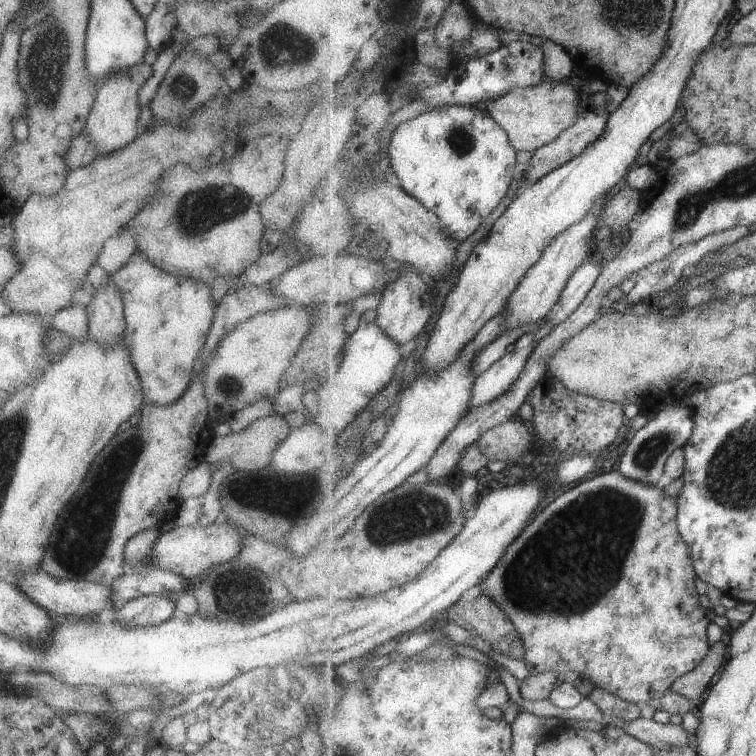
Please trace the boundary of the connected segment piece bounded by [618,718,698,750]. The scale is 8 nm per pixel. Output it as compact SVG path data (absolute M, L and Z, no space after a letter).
M638 718L634 722L625 721L623 727L618 728L626 730L630 736L638 738L641 742L650 744L652 747L664 748L664 750L672 750L682 744L698 745L696 734L692 736L682 725L659 724L653 719Z

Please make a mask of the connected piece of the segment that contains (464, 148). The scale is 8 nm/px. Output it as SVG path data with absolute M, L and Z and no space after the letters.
M445 105L402 124L388 148L392 166L402 187L418 198L428 210L438 214L443 231L463 243L475 234L484 220L502 204L510 193L518 169L518 150L510 134L498 123L487 105Z

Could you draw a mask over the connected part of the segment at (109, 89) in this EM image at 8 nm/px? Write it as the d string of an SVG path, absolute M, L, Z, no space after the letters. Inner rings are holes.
M145 60L138 66L132 66L128 72L122 74L110 74L106 76L104 84L98 86L97 93L94 94L92 111L87 117L86 138L90 139L90 144L96 150L96 156L110 156L116 150L122 150L126 144L134 141L138 132L138 118L141 113L138 104L138 90L144 86L144 82L154 74L154 68L150 61Z

